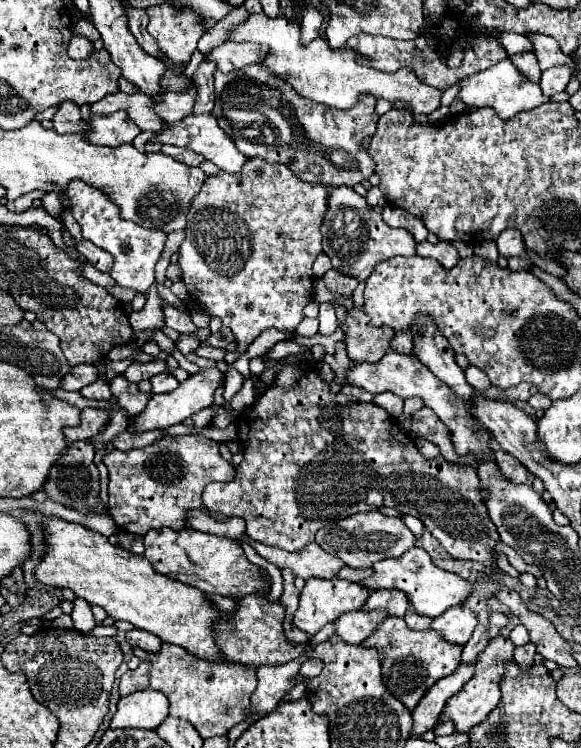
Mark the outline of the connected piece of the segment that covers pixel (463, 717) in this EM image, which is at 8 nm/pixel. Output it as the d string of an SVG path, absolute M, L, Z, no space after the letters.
M504 634L492 638L488 642L486 650L482 650L482 654L478 654L474 678L470 678L470 682L466 682L466 686L458 694L454 694L452 698L446 700L446 706L442 708L442 716L440 718L442 720L452 720L456 732L468 732L472 726L484 722L486 716L496 708L496 704L500 700L498 682L502 678L502 662L512 658L512 650L514 650L514 644Z

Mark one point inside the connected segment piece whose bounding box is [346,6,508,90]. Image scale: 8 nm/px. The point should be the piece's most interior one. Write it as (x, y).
(426, 55)

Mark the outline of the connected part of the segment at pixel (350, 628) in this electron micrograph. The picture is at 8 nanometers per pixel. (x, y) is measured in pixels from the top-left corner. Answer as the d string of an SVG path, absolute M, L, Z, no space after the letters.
M354 610L340 614L334 624L334 636L342 638L346 644L360 644L364 642L376 626L386 618L388 614L384 610Z

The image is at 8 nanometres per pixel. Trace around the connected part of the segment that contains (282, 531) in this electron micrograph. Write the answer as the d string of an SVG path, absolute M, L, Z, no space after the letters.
M284 366L274 384L244 412L238 420L238 438L244 448L244 460L236 466L236 476L230 482L212 482L206 486L204 506L216 514L244 518L248 538L252 540L298 552L314 542L314 534L326 526L326 522L376 510L384 504L402 514L420 518L452 558L478 560L484 566L496 566L490 552L500 538L480 498L476 470L472 466L448 462L442 456L432 460L424 458L384 408L352 402L350 396L332 394L328 384L310 370L314 368Z

